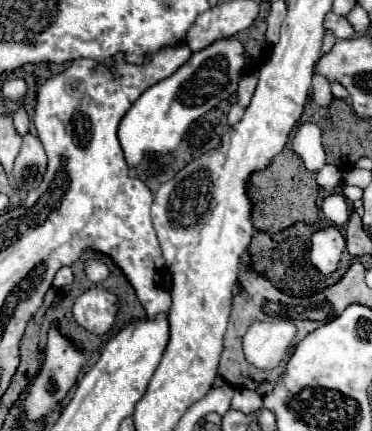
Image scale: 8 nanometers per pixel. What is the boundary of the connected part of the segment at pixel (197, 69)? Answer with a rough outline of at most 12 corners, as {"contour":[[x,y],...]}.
{"contour":[[217,40],[119,122],[129,168],[177,150],[235,90],[241,42]]}

